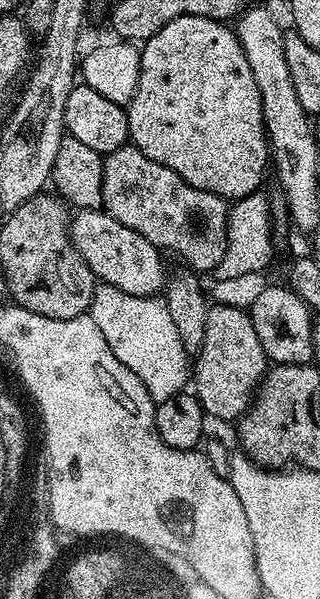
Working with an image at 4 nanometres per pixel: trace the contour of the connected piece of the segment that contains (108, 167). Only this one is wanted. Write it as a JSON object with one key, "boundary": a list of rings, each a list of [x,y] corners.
{"boundary":[[[127,143],[123,148],[117,148],[115,152],[105,153],[103,159],[103,190],[102,190],[102,208],[112,218],[116,218],[116,222],[124,222],[124,226],[128,226],[128,230],[136,230],[136,234],[140,234],[144,238],[148,238],[148,242],[155,244],[163,253],[178,252],[178,256],[183,260],[187,269],[193,270],[198,274],[204,272],[213,273],[218,263],[224,258],[226,250],[226,228],[228,204],[221,196],[212,194],[208,190],[200,190],[196,186],[192,186],[188,182],[184,182],[184,178],[180,178],[180,174],[176,174],[176,170],[168,170],[168,166],[160,166],[160,162],[152,162],[152,158],[148,158],[141,150],[135,148],[133,144]]]}

